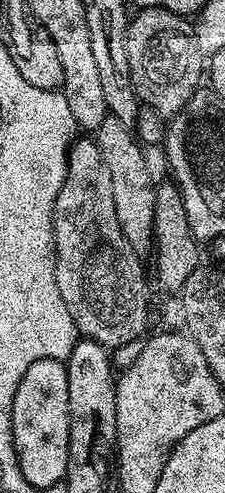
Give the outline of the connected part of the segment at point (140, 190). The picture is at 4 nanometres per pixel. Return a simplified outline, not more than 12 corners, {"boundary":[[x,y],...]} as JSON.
{"boundary":[[111,113],[92,137],[112,175],[124,240],[154,244],[156,178],[132,127]]}

